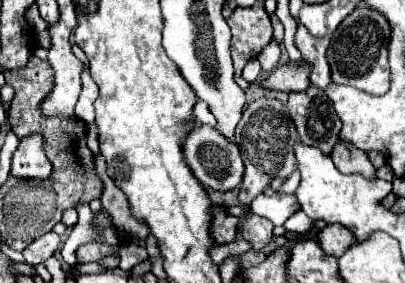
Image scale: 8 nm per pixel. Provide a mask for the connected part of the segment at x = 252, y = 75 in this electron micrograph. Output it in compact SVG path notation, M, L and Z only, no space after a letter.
M249 60L243 68L243 78L247 82L255 82L259 78L259 74L261 74L261 64L257 60Z

